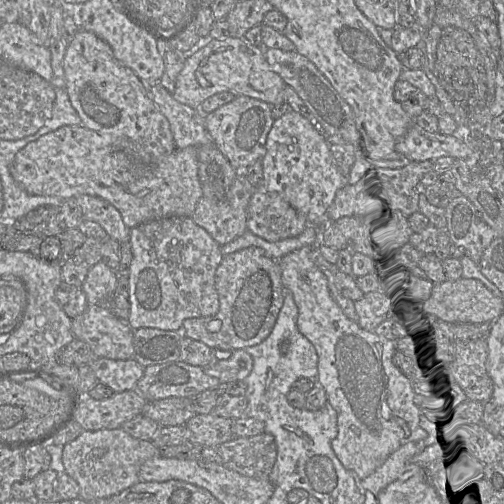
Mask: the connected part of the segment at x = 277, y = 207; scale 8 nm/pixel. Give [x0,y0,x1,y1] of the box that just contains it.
[247,187,310,242]

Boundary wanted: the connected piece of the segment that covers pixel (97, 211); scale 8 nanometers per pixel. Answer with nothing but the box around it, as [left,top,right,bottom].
[75,194,131,243]

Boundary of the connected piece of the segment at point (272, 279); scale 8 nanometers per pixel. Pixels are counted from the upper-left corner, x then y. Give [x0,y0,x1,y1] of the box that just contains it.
[181,247,284,350]

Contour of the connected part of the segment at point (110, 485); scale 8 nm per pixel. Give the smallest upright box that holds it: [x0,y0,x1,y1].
[63,428,159,502]

